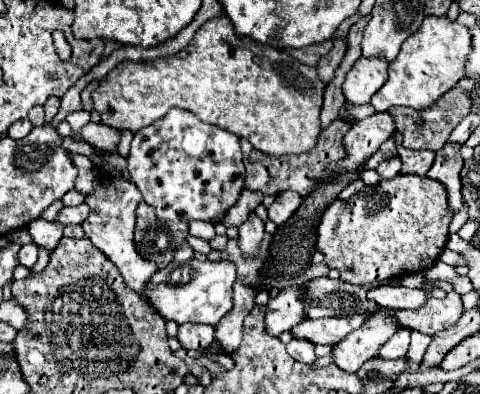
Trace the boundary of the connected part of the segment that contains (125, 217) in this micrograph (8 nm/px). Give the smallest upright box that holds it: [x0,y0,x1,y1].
[82,175,156,293]

